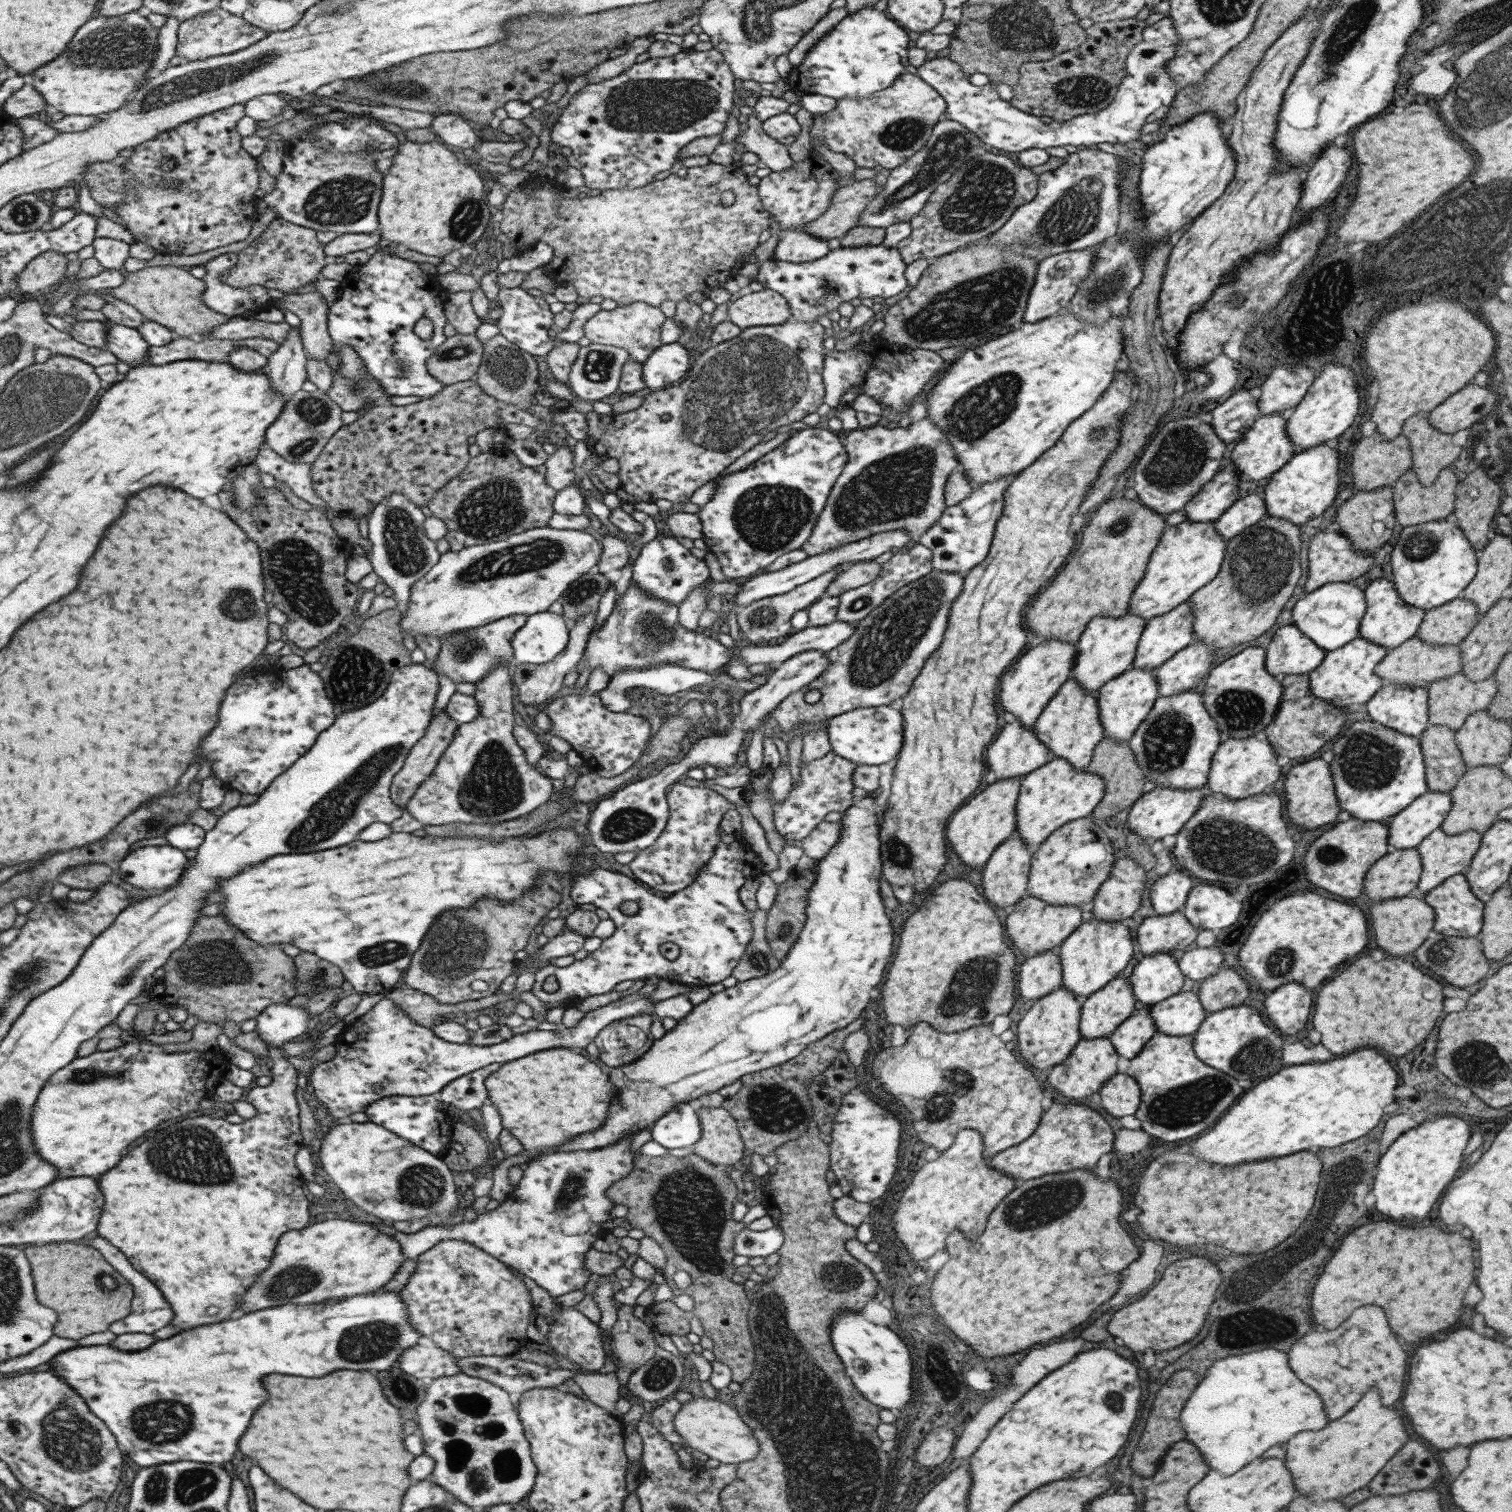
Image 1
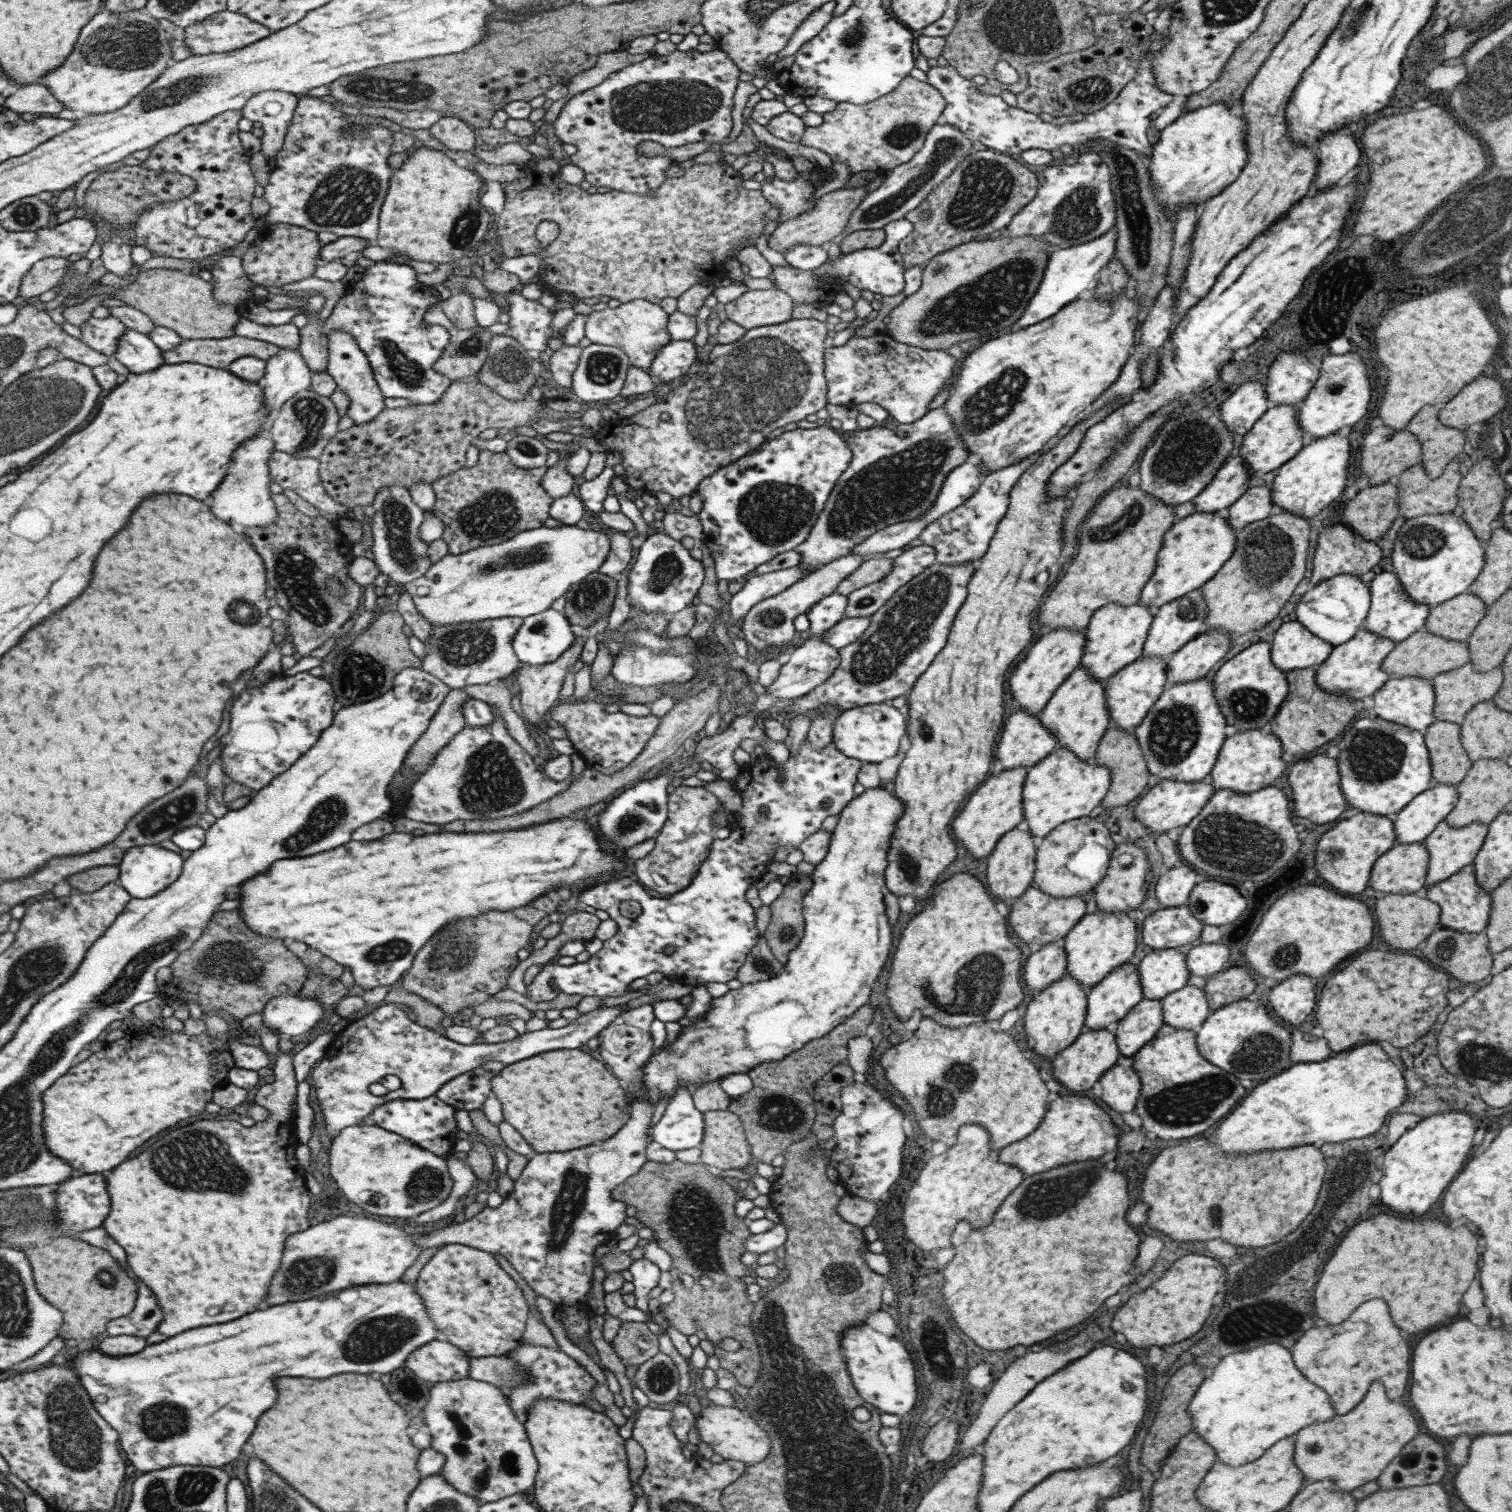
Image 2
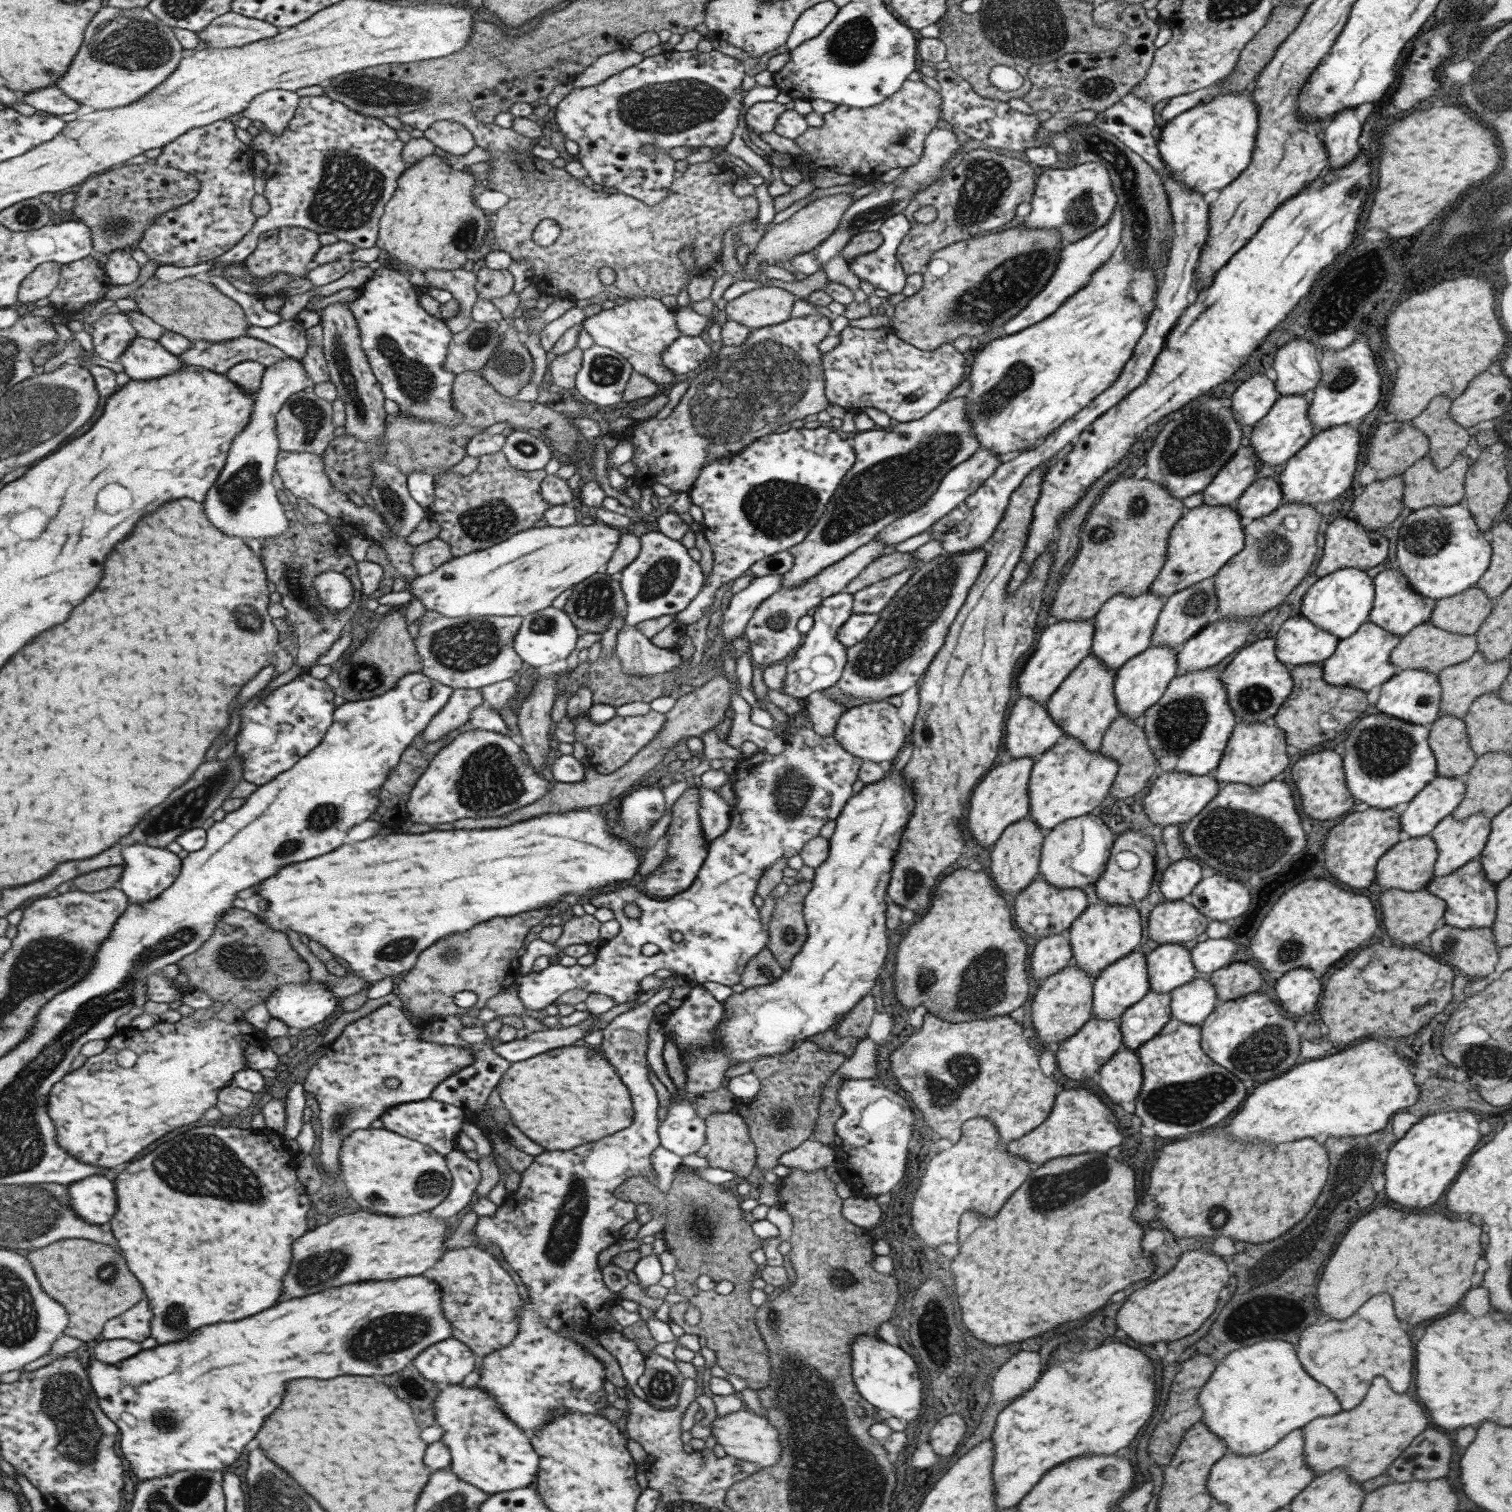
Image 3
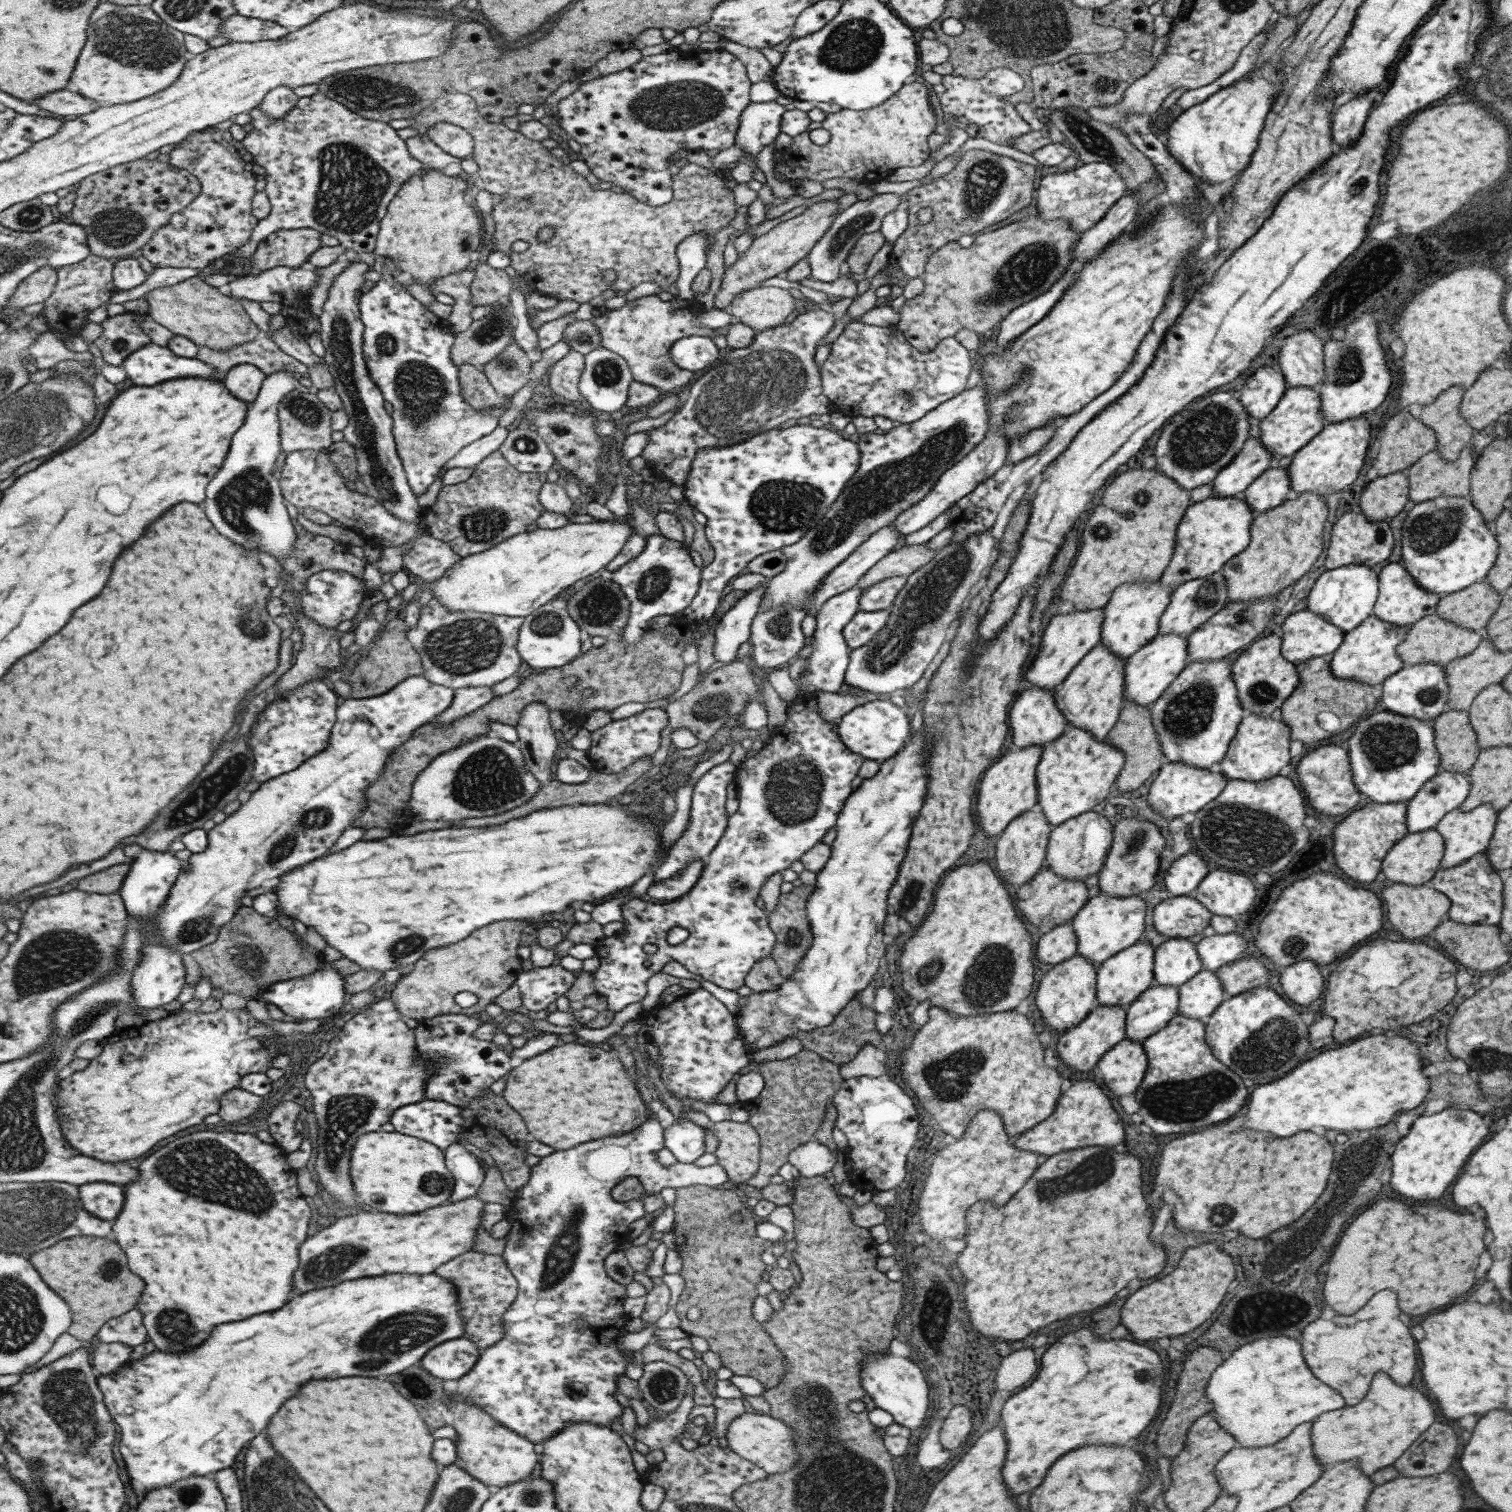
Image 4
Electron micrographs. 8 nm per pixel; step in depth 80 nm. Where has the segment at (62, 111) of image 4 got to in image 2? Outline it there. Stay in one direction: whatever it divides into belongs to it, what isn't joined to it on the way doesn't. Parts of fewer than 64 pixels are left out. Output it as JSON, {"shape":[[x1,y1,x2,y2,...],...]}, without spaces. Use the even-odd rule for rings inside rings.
{"shape":[[29,84,22,86,12,92,10,97,6,98,5,106,15,110,19,114,33,112,42,114,42,116,55,116,63,108,67,109,63,103,53,97,53,93,42,86,42,84]]}

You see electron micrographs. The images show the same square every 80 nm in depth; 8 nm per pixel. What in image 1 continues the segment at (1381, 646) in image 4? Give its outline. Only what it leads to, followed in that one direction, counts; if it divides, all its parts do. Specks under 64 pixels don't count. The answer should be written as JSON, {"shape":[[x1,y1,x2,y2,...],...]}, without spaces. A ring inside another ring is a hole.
{"shape":[[1359,636,1341,648,1327,651,1321,664,1307,674,1310,693,1315,698,1328,700,1342,708,1349,708,1349,704,1365,704,1384,684,1372,672,1388,651,1387,648,1373,645]]}

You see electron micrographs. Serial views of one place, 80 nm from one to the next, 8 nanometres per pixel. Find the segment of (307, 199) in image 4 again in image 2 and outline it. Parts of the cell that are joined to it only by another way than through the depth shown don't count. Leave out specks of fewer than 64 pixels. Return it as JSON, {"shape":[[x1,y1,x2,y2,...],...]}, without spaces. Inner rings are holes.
{"shape":[[301,96,301,100,294,112,286,141,277,155,272,173,269,174,268,183,263,187,261,197,266,198,270,204,269,214,259,217,255,228,248,237,237,246,233,246,228,253,209,255,202,258,193,272,207,268,219,259,226,256,241,257,253,246,256,238,260,236,261,230,269,225,278,225,279,222,302,226,303,228,320,232,332,232,339,237,361,237,373,242,380,236,380,212,391,186,393,173,398,168,392,166,391,146,395,142,393,132,380,125,356,125,345,119,345,113,335,109,332,99,312,98],[348,126,356,128,354,134,348,134],[263,220,263,221,262,221],[260,226,260,229,259,229]]}

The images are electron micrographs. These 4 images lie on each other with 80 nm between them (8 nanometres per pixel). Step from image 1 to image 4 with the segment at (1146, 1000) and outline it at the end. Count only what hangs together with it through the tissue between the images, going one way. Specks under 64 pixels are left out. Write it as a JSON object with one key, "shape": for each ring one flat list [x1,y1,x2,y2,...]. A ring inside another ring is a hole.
{"shape":[[1170,938,1154,948,1152,973,1155,984,1177,988,1201,969,1196,945,1187,938]]}

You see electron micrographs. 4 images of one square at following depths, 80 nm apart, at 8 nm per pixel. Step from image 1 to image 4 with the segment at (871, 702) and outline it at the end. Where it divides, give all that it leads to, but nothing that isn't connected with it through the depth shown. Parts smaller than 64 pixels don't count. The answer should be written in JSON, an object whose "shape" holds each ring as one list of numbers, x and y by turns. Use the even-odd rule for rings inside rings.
{"shape":[[991,529,971,535,961,543,951,542,939,549,933,560,907,577,906,584,887,608,885,624,868,643,849,650,843,682,873,694,890,695,894,690,909,689,933,660,945,640,945,630,996,560,997,544]]}

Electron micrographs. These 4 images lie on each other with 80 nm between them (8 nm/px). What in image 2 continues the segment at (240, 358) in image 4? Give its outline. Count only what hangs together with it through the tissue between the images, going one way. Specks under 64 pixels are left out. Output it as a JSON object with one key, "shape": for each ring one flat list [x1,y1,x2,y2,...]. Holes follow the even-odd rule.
{"shape":[[233,335,224,339,183,339,175,350,166,350,165,364,198,362,227,369,242,356,256,356,268,361,282,348,276,344]]}

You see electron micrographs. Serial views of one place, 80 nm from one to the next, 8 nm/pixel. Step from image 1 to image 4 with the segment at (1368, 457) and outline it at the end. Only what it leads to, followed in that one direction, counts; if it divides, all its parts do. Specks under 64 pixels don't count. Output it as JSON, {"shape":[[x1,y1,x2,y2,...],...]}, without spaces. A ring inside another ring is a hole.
{"shape":[[1398,412,1391,417,1381,428,1381,438,1379,438,1379,448,1377,455,1372,461,1372,466,1377,469,1377,476,1387,476,1393,472,1405,471,1421,455,1433,451,1436,445,1435,433,1420,420,1409,415,1409,413]]}

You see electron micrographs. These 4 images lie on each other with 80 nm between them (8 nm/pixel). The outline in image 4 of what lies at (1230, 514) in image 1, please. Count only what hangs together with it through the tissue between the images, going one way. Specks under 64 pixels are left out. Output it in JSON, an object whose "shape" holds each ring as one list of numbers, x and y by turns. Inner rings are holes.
{"shape":[[1286,466,1267,468,1241,495,1254,515,1279,506,1292,495]]}

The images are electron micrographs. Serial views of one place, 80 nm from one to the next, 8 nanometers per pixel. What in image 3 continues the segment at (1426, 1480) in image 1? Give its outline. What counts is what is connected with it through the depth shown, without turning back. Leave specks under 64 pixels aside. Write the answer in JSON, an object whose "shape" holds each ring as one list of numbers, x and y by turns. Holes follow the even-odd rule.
{"shape":[[1422,1430,1389,1464,1385,1472,1391,1483,1445,1477,1451,1458,1451,1438,1441,1430]]}

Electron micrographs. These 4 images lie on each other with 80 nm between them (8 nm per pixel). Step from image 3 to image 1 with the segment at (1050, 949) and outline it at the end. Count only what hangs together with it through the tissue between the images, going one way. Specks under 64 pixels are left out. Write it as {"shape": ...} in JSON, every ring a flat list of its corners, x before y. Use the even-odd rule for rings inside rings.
{"shape":[[1057,949,1026,957,1017,972,1017,1001,1029,1004,1059,989,1061,965]]}

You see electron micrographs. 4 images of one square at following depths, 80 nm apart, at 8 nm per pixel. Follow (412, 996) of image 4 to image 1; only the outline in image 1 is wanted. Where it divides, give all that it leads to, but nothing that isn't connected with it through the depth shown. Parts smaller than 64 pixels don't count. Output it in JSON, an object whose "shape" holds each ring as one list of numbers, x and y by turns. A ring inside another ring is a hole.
{"shape":[[537,886,509,904,481,898,473,908,469,908,477,912,451,910,441,914,433,930,429,930,429,936,425,936,421,950,413,956,412,964,404,974,404,982,409,988,421,990,445,1005,491,996,513,972,515,952,525,948,535,924,545,919,547,912,555,908,560,900,561,895,549,890,549,886],[475,980,485,982,487,990,475,992]]}

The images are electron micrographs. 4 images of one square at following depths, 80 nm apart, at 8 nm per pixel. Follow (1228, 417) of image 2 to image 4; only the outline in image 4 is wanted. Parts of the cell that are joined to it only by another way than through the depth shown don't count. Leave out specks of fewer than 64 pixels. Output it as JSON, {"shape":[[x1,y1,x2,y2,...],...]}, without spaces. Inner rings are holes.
{"shape":[[1271,366,1259,367,1237,391,1237,399,1251,418,1267,416,1283,396,1286,386,1280,371]]}

